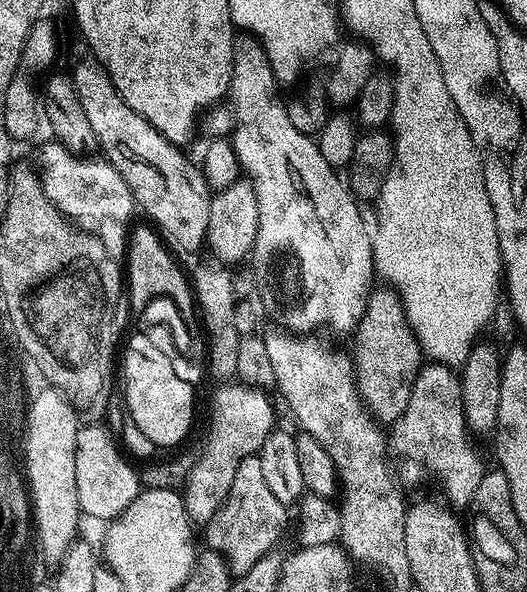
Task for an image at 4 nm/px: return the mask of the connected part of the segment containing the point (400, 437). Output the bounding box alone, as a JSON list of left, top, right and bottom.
[387,362,486,507]

